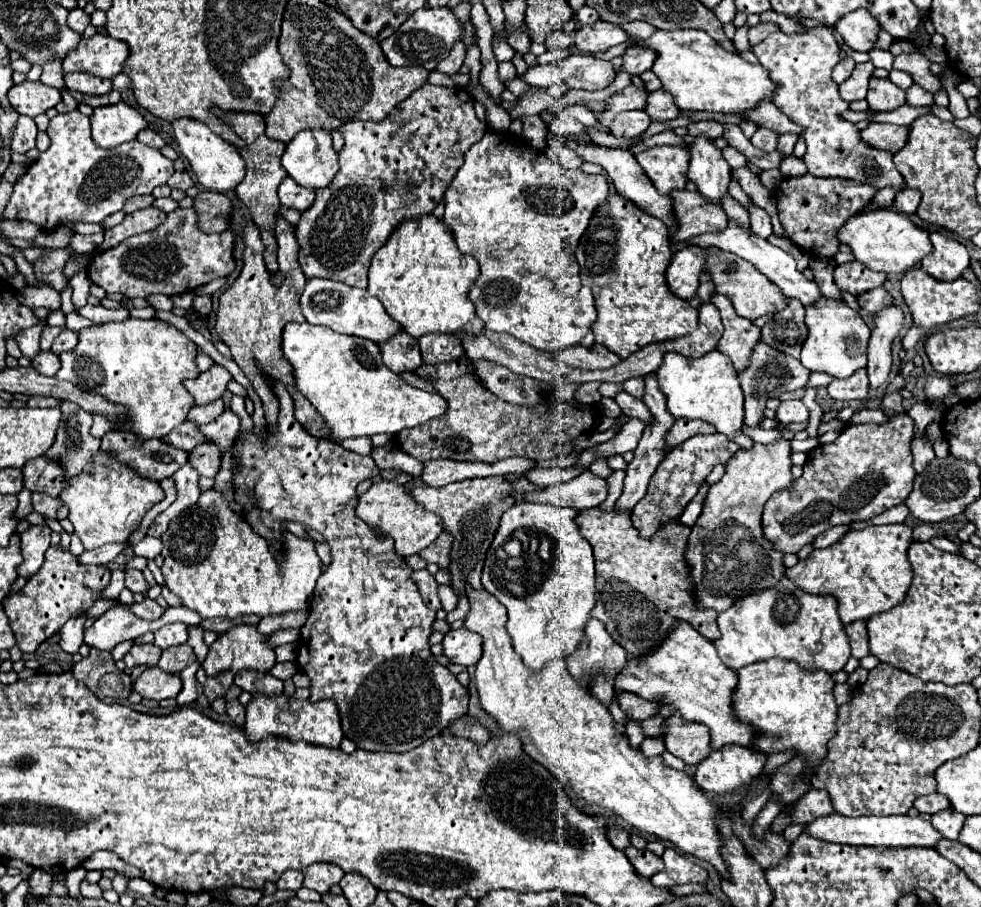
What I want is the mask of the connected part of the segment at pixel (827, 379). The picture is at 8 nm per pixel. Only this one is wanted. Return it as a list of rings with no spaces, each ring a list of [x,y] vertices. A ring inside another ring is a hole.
[[[811,372],[806,387],[828,386],[835,378],[822,372]]]

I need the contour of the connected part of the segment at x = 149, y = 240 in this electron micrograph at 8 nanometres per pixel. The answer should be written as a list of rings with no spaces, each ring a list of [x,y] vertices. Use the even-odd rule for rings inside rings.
[[[176,209],[168,213],[166,221],[132,239],[126,239],[118,247],[94,255],[88,263],[88,279],[102,287],[108,295],[124,293],[132,297],[148,297],[152,293],[180,295],[194,291],[214,279],[226,277],[234,269],[232,259],[234,237],[232,233],[200,233],[196,227],[196,213],[192,209]]]

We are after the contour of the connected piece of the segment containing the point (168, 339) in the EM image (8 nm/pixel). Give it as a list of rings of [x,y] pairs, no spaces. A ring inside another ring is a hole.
[[[130,317],[128,321],[122,321],[122,323],[110,321],[104,325],[92,325],[92,327],[82,329],[78,345],[72,351],[66,351],[60,355],[62,367],[56,373],[56,377],[76,383],[76,387],[80,387],[82,391],[102,395],[106,401],[110,401],[114,405],[122,405],[126,409],[126,423],[122,423],[122,425],[110,423],[104,415],[94,413],[90,429],[92,437],[104,437],[108,431],[120,429],[120,431],[128,431],[128,433],[136,435],[138,441],[148,441],[154,437],[162,439],[176,425],[180,425],[186,419],[188,411],[192,409],[192,397],[182,387],[182,381],[198,375],[194,357],[196,357],[196,345],[184,333],[180,333],[174,325],[160,321],[160,319],[144,321],[144,319]]]

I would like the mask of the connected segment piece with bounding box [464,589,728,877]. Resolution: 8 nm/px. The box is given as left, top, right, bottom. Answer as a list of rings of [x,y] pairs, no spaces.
[[[468,589],[468,599],[470,599],[470,611],[464,619],[464,627],[476,631],[484,639],[482,659],[476,663],[476,687],[480,695],[480,705],[496,721],[498,729],[504,733],[516,733],[524,729],[538,747],[538,751],[552,765],[556,765],[566,773],[572,791],[588,805],[604,807],[612,811],[616,817],[622,817],[632,829],[646,835],[654,835],[662,841],[670,841],[680,851],[710,861],[722,877],[728,877],[728,869],[720,857],[722,837],[718,833],[718,827],[714,825],[714,817],[718,815],[718,805],[708,797],[704,797],[702,789],[694,785],[688,773],[664,767],[662,757],[646,759],[642,751],[630,749],[628,737],[624,737],[620,731],[614,729],[614,719],[608,713],[608,709],[584,687],[580,687],[578,681],[574,681],[564,659],[554,659],[540,673],[530,673],[512,647],[512,639],[506,631],[504,605],[496,601],[488,591]]]

